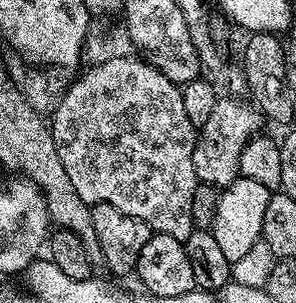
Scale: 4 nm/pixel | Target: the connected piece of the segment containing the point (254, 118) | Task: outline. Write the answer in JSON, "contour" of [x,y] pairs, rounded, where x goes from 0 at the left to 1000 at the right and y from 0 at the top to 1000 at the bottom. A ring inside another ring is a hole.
{"contour":[[[797,317],[733,320],[723,370],[696,393],[696,409],[669,419],[655,488],[655,568],[666,604],[753,620],[777,611],[807,578],[818,488],[851,455],[882,439],[885,380],[861,347]],[[838,347],[838,350],[834,350]]]}

